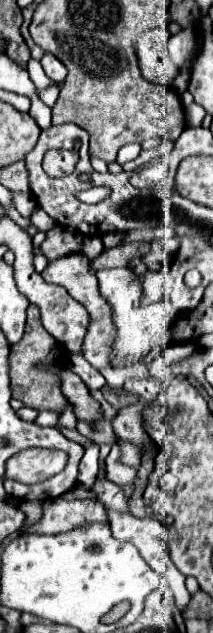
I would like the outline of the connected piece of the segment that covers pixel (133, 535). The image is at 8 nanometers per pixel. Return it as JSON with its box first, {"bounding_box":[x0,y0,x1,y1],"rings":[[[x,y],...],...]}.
{"bounding_box":[108,511,190,611],"rings":[[[108,511],[108,517],[110,517],[110,527],[112,527],[112,535],[120,541],[128,541],[132,545],[136,545],[136,549],[140,551],[140,555],[144,557],[144,561],[154,569],[154,571],[162,571],[174,591],[174,599],[176,599],[176,605],[184,611],[184,607],[188,607],[188,599],[190,599],[190,593],[184,585],[184,575],[174,567],[172,559],[170,559],[170,551],[168,551],[168,539],[170,539],[170,529],[166,525],[162,525],[160,521],[156,519],[138,519],[134,515],[120,515],[116,511]]]}

